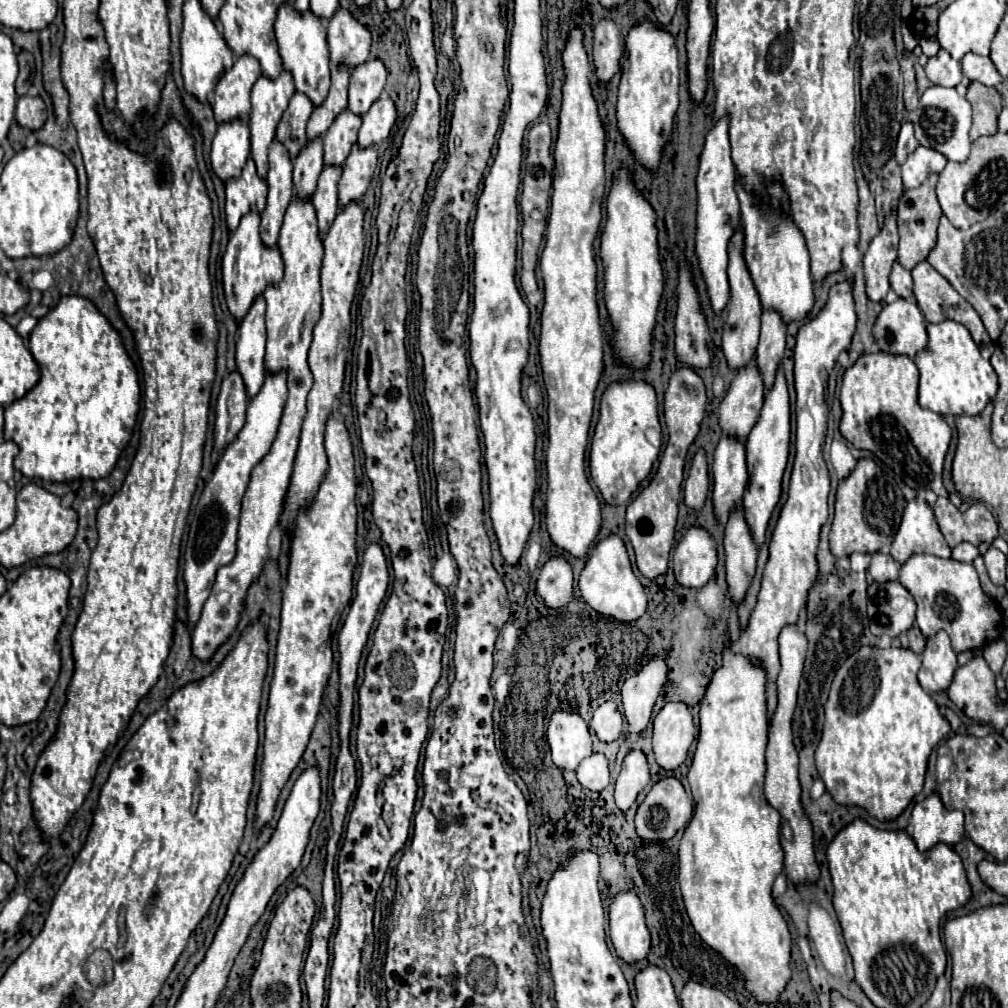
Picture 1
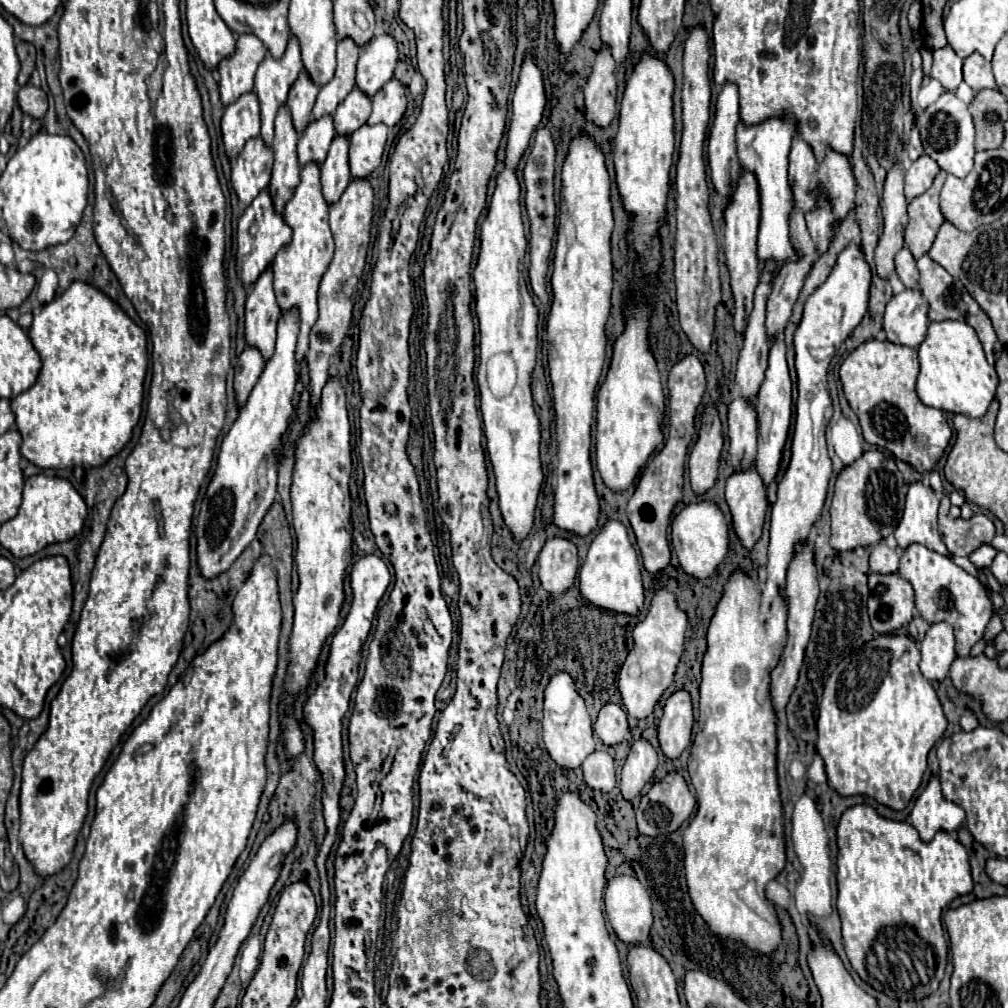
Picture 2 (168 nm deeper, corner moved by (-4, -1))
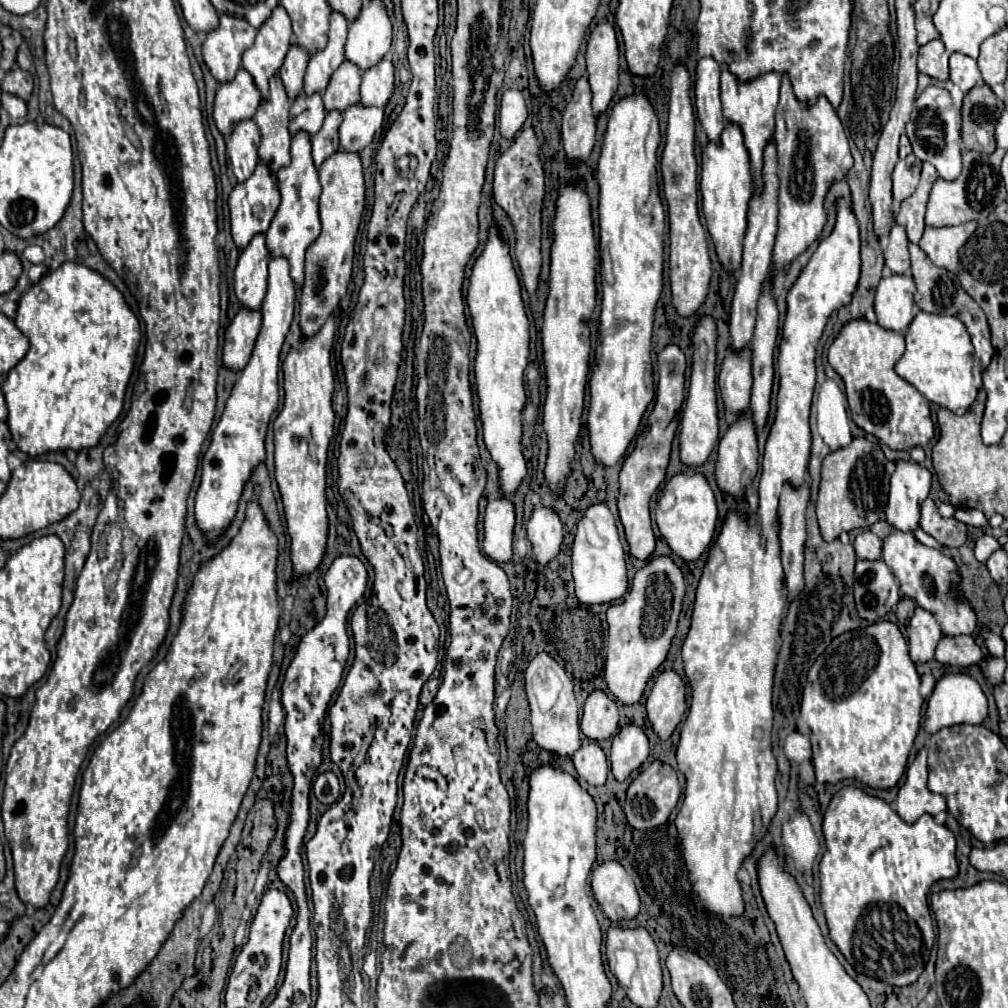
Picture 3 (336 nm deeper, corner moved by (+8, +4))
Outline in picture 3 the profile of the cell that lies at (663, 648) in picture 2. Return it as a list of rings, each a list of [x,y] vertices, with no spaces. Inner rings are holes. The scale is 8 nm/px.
[[[669,557],[651,559],[633,577],[633,587],[623,603],[609,607],[609,645],[605,657],[605,681],[609,691],[623,705],[639,703],[647,681],[665,661],[671,639],[677,631],[677,619],[685,597],[685,583],[681,569]]]

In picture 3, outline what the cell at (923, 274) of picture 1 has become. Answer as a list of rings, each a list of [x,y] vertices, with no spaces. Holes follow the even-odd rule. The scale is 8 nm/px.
[[[909,245],[909,253],[911,253],[911,271],[913,271],[913,281],[917,285],[915,291],[915,303],[919,305],[921,311],[925,313],[935,313],[935,315],[953,315],[957,319],[961,319],[973,339],[973,347],[977,357],[981,359],[981,365],[987,367],[995,349],[991,347],[991,335],[989,335],[989,325],[985,319],[985,313],[981,311],[981,307],[967,295],[967,291],[959,285],[957,277],[953,273],[949,273],[947,269],[941,269],[937,265],[931,263],[931,259],[919,249],[919,245]]]

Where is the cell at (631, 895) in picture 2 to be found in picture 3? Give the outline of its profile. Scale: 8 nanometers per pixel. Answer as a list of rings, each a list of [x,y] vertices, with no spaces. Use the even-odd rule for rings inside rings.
[[[605,861],[595,869],[591,887],[599,907],[613,923],[637,917],[639,895],[635,883],[617,861]]]

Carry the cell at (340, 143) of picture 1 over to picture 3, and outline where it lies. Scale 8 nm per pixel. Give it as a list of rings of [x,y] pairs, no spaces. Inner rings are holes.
[[[345,61],[331,77],[329,87],[323,93],[323,105],[327,111],[345,111],[353,103],[359,103],[359,85],[361,85],[361,71]]]

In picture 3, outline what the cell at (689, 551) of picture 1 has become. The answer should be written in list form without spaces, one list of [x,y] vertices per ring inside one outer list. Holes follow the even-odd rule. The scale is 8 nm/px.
[[[699,473],[675,475],[659,493],[655,521],[661,531],[661,537],[667,541],[667,545],[677,557],[681,557],[683,561],[699,559],[711,545],[717,523],[717,503],[707,479]]]

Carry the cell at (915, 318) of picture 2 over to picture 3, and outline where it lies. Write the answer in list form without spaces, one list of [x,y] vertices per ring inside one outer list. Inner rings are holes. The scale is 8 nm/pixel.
[[[889,275],[883,277],[875,293],[877,323],[883,329],[905,333],[913,321],[913,293],[915,283],[911,275]]]

